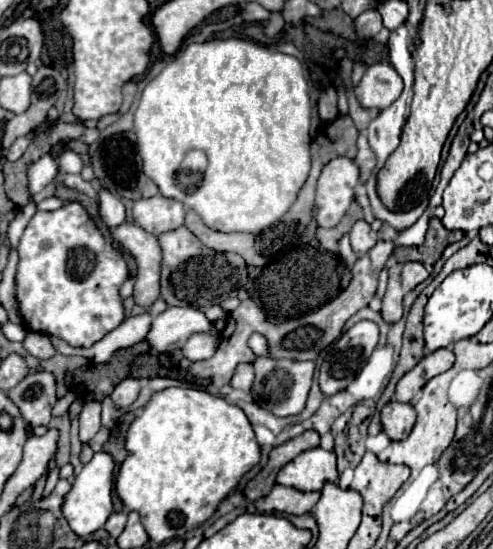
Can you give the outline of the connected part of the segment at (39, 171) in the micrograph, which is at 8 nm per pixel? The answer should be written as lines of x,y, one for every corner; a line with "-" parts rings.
46,154
38,162
34,162
28,168
28,190
30,190
30,196
40,192
44,186
48,186
56,178
56,174
58,174
58,160
52,158
50,154

